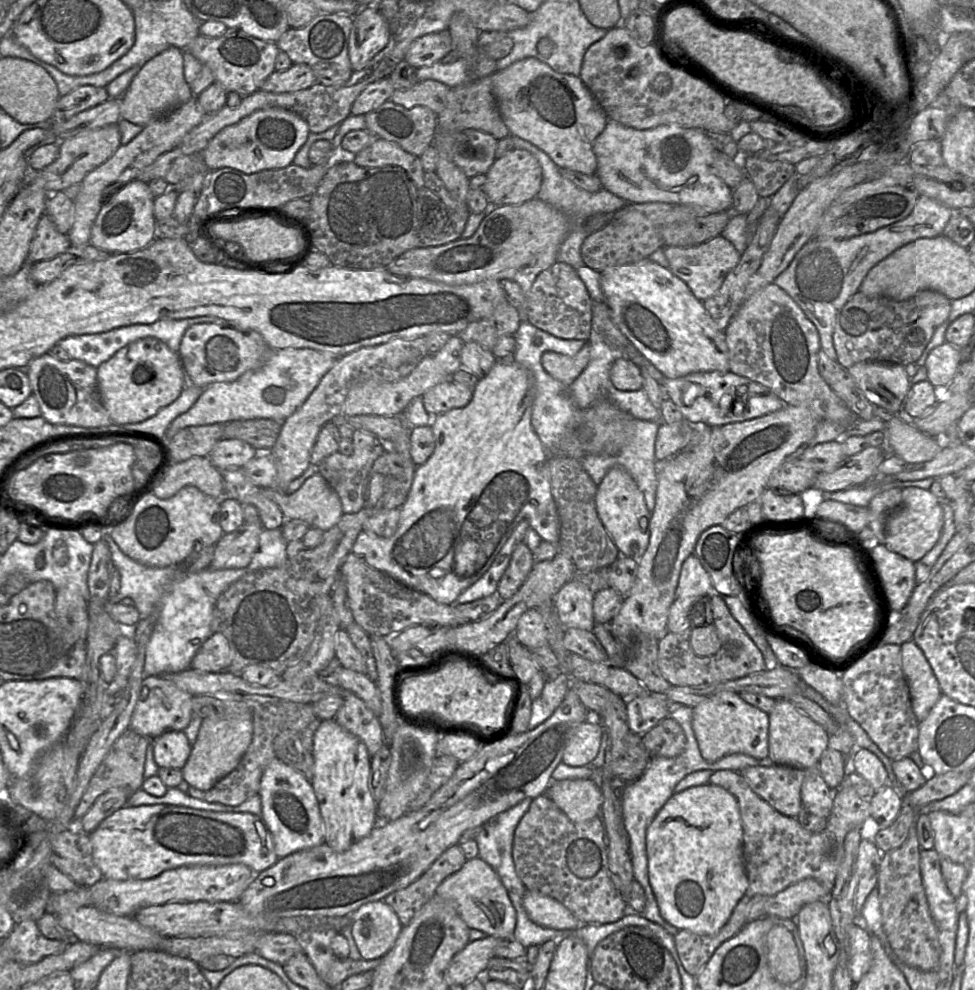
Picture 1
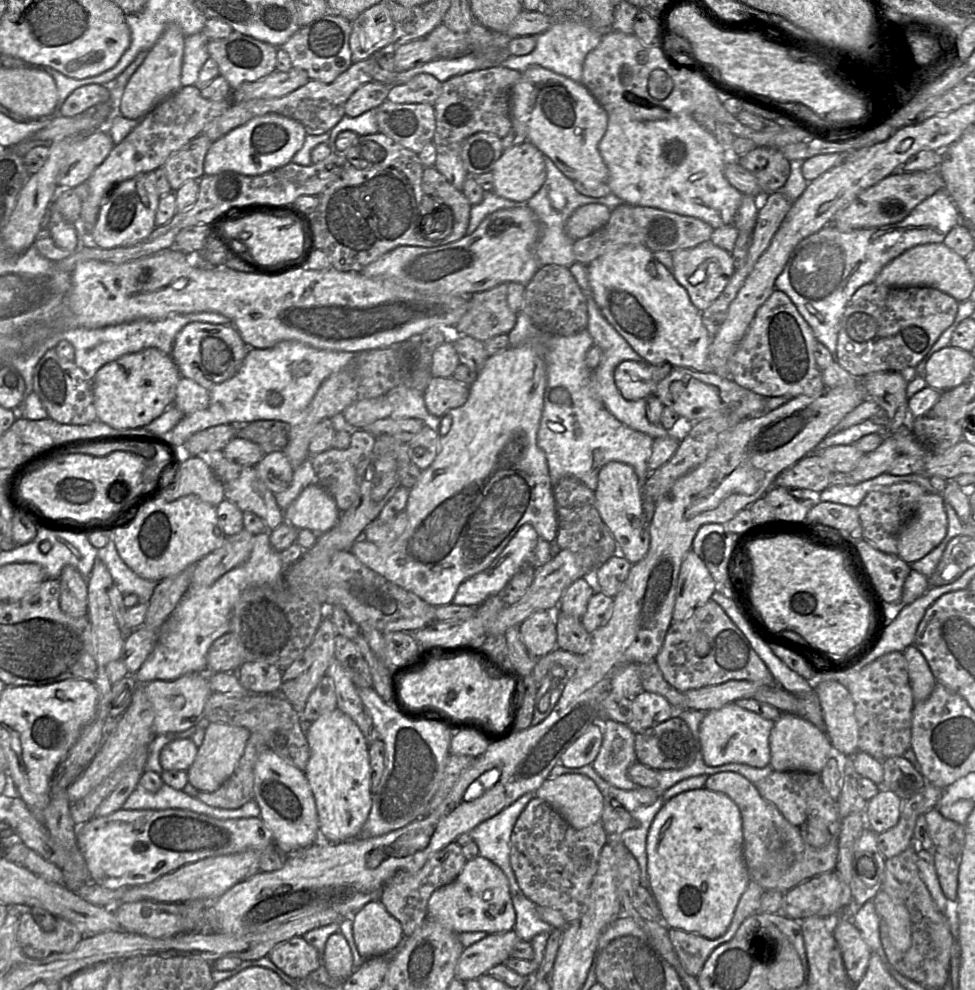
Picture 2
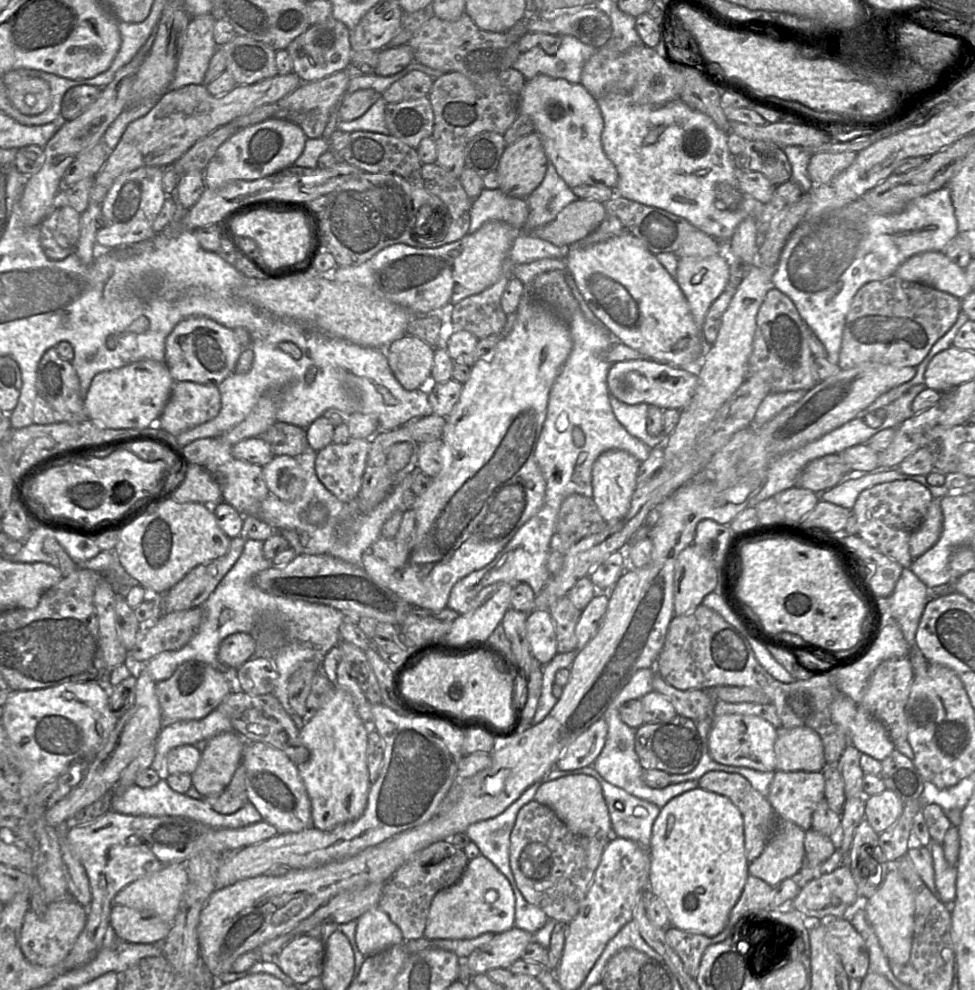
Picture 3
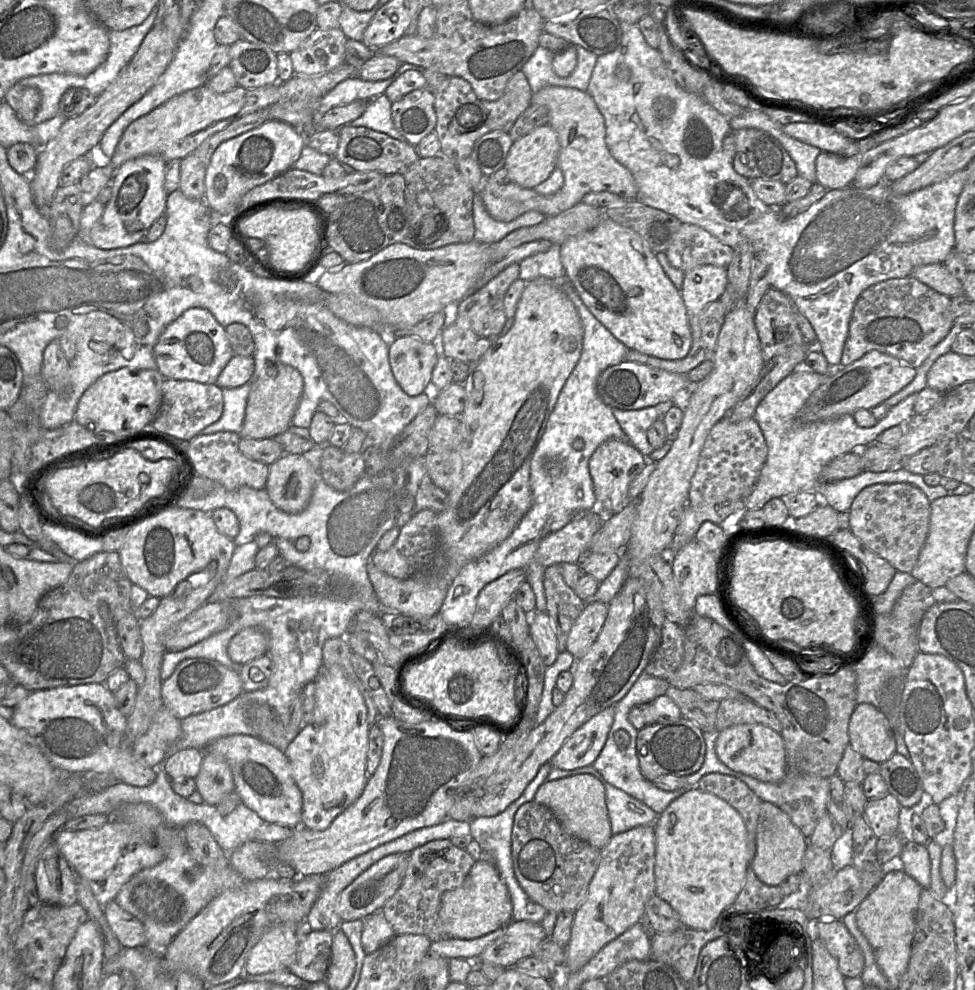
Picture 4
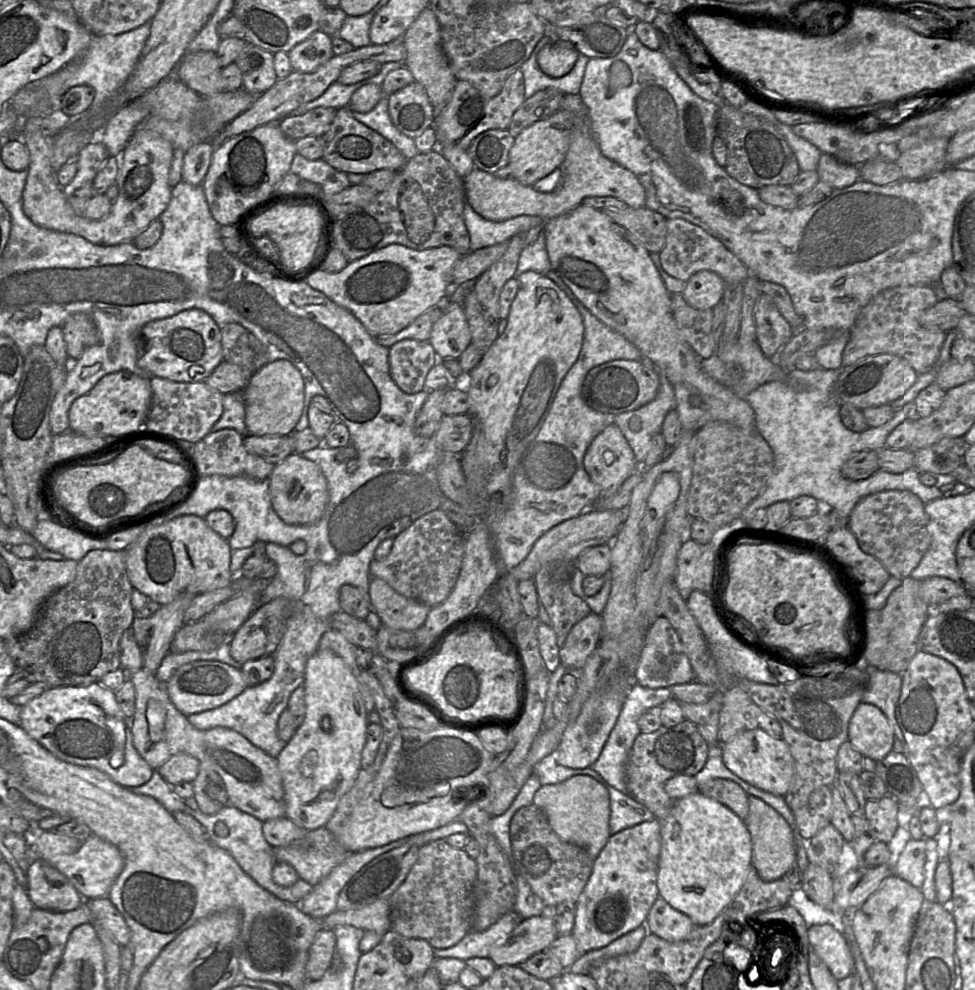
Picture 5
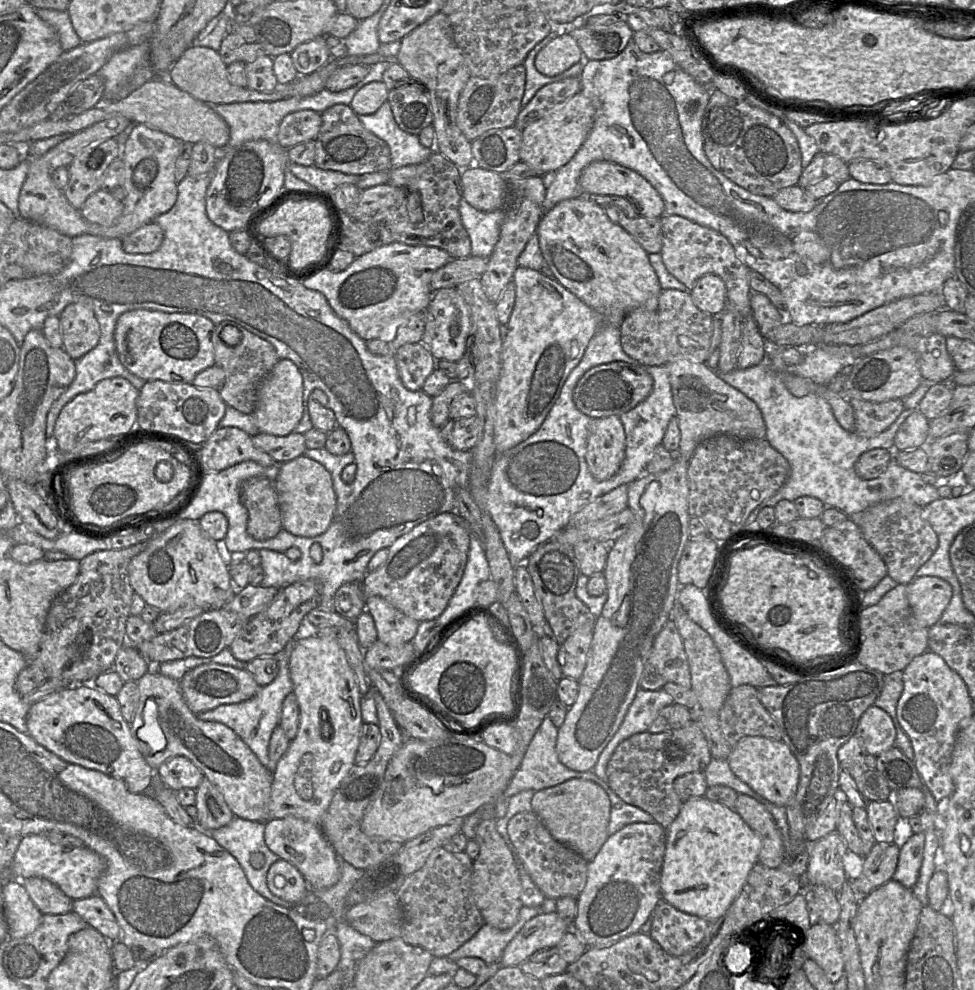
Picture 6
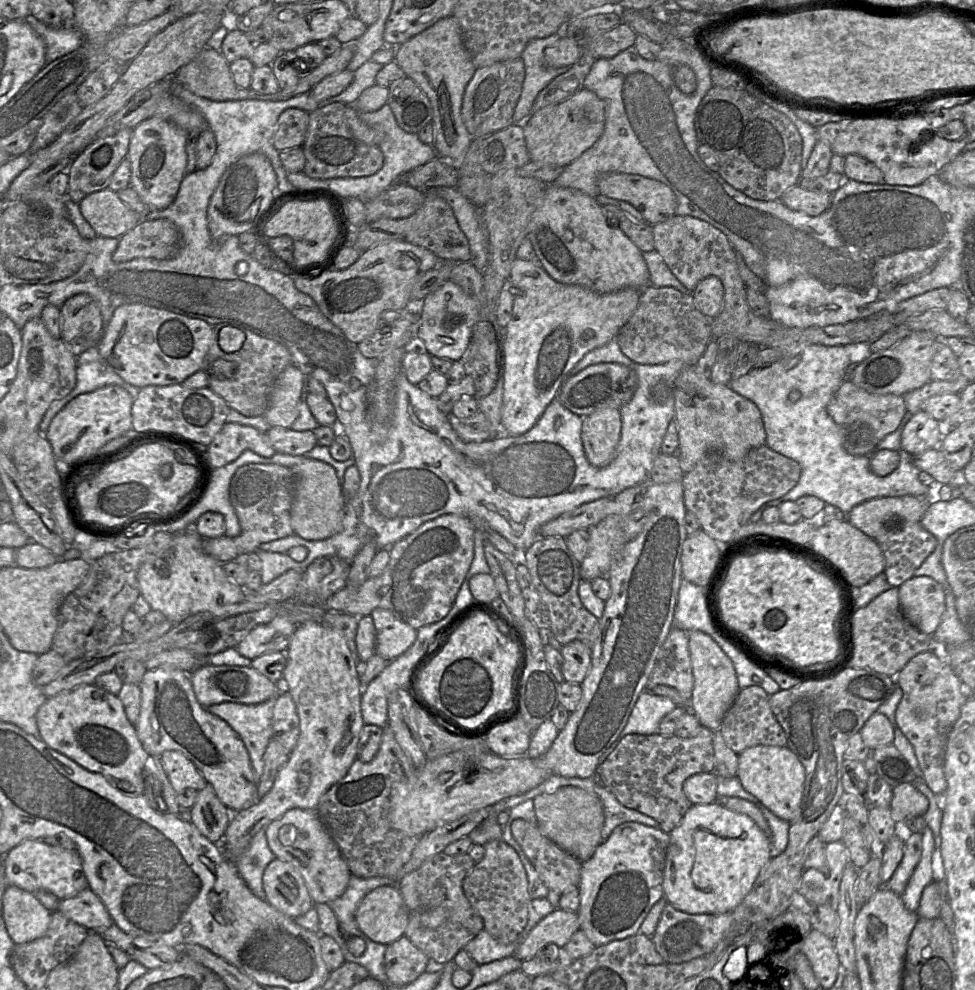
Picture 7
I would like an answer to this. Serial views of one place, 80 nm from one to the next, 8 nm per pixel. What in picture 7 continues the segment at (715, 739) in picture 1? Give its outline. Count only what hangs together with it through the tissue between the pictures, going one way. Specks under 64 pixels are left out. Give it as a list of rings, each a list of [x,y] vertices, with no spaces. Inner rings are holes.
[[[756,745],[738,754],[738,761],[737,778],[743,788],[776,816],[791,822],[799,811],[806,778],[797,756],[787,746]]]

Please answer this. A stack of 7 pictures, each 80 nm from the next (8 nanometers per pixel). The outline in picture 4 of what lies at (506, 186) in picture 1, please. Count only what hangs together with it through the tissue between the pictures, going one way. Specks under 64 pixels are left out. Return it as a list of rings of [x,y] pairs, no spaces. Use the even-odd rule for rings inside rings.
[[[549,124],[515,141],[504,165],[510,182],[534,188],[545,181],[558,166],[559,149],[557,134]]]

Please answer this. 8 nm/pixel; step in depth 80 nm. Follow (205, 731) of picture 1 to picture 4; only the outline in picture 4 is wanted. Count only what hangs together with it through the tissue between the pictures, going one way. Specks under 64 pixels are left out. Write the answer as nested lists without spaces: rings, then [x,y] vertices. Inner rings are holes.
[[[204,749],[201,768],[194,780],[196,791],[203,802],[210,806],[217,806],[234,790],[233,776],[227,762],[221,756]]]

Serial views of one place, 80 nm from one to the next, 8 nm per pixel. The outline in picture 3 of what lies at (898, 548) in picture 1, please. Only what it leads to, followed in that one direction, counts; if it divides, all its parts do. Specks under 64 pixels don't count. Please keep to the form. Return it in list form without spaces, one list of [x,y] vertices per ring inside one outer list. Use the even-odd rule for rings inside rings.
[[[932,499],[923,523],[910,538],[910,554],[913,559],[927,552],[936,544],[941,536],[943,530],[943,513],[940,499]]]

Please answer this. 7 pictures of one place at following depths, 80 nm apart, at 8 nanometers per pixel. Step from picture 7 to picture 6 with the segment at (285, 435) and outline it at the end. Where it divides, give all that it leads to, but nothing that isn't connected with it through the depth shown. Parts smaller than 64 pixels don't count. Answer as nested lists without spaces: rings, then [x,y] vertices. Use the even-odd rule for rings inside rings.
[[[292,432],[287,436],[259,433],[252,436],[253,445],[282,464],[291,461],[307,450],[304,434]]]

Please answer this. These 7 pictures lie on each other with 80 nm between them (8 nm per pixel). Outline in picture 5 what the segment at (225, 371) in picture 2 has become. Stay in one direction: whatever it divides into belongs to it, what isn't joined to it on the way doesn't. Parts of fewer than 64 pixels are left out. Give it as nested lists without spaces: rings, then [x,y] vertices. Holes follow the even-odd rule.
[[[192,308],[145,324],[137,338],[137,364],[151,377],[202,382],[223,361],[221,329],[203,310]]]

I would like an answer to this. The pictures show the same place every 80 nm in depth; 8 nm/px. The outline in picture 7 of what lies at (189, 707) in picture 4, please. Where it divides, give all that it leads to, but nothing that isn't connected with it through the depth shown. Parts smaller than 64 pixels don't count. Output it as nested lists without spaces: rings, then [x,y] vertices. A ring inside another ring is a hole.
[[[203,664],[190,674],[190,678],[196,698],[204,707],[223,702],[259,704],[279,693],[278,683],[272,682],[251,666]]]

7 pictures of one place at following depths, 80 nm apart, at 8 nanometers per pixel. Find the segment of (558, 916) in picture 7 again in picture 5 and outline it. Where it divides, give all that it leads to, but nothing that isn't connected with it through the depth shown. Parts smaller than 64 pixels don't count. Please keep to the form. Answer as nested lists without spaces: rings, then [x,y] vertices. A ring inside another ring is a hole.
[[[543,915],[524,919],[502,945],[494,945],[489,953],[496,967],[517,966],[538,952],[545,951],[558,937],[553,918]]]

